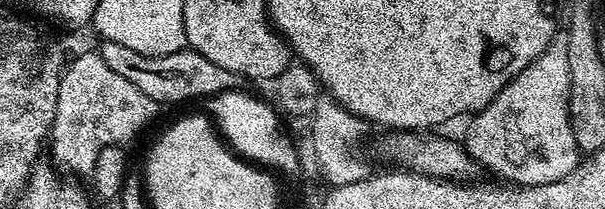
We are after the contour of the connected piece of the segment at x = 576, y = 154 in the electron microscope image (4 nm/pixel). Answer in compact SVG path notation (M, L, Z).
M565 32L555 33L552 43L520 75L516 75L483 109L469 118L464 144L468 155L483 170L499 173L499 178L515 185L543 185L564 179L580 163L580 150L570 126L570 80L568 79L568 43Z

